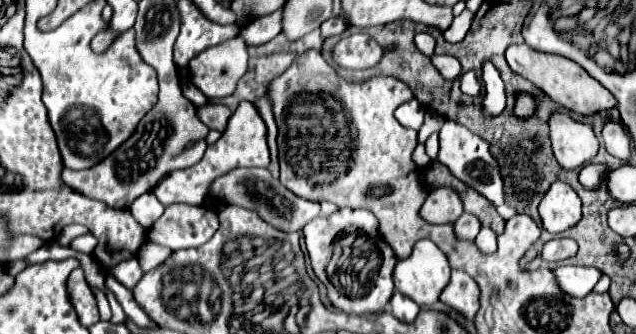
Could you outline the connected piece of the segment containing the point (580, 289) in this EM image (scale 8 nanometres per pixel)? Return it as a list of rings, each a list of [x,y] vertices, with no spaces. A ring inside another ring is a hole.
[[[557,266],[553,270],[555,282],[567,296],[583,298],[591,292],[595,282],[601,278],[601,272],[597,268],[583,268],[583,266]]]

